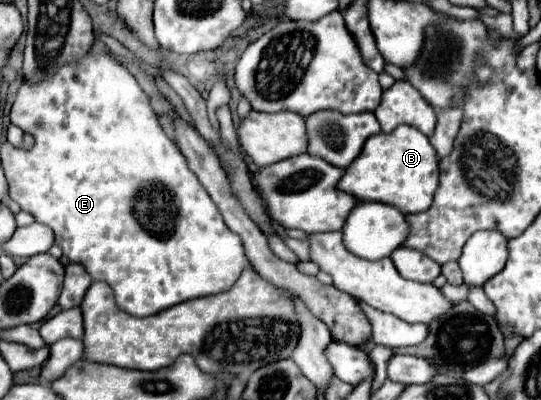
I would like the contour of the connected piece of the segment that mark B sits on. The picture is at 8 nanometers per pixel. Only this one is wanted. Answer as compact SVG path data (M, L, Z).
M413 126L395 128L389 134L371 136L357 160L339 180L339 190L353 194L357 200L373 200L397 206L405 214L425 212L433 204L433 194L439 186L439 160L429 138Z

